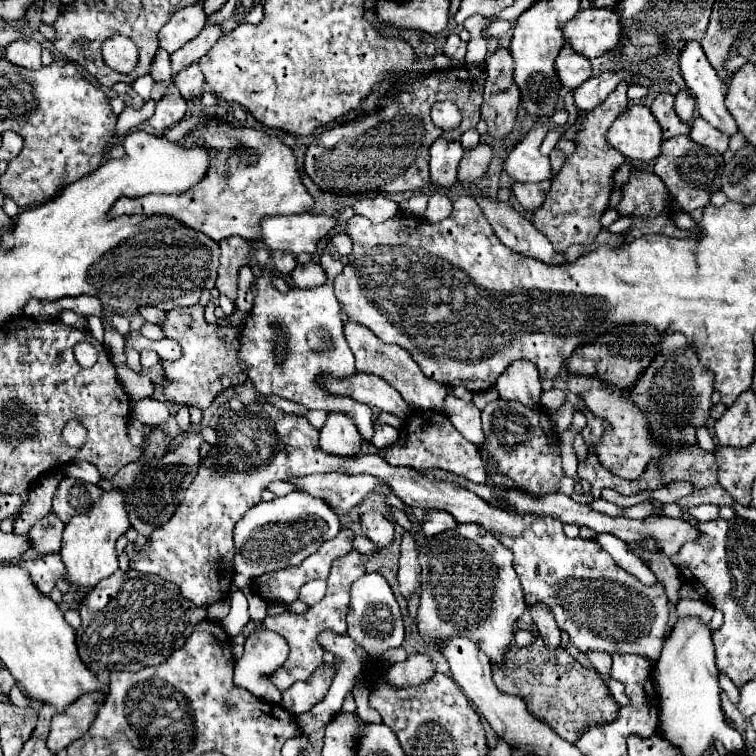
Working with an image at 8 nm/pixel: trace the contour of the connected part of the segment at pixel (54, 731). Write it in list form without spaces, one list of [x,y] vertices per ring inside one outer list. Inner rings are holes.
[[[89,693],[89,695],[83,695],[79,701],[75,701],[75,705],[67,709],[67,713],[53,715],[51,731],[47,737],[47,749],[53,755],[57,755],[65,747],[69,747],[75,739],[83,737],[91,721],[95,719],[95,713],[101,707],[99,703],[101,703],[101,695]]]

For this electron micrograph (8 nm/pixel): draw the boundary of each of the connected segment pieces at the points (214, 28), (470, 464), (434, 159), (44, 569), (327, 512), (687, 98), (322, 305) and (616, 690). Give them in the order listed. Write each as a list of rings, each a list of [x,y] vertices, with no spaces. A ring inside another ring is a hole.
[[[205,25],[195,39],[191,39],[191,41],[185,43],[179,51],[175,51],[175,53],[171,55],[173,75],[179,73],[179,69],[187,67],[189,63],[201,59],[201,57],[215,45],[215,41],[221,37],[221,33],[223,33],[223,31],[221,31],[221,25]]]
[[[414,410],[405,427],[405,443],[391,445],[385,449],[385,461],[393,467],[413,467],[413,469],[445,469],[457,475],[465,475],[469,481],[485,483],[487,473],[483,469],[479,447],[467,441],[459,431],[451,426],[449,418],[434,418],[434,411]]]
[[[439,137],[431,145],[431,161],[429,161],[431,183],[435,187],[451,187],[457,181],[457,167],[461,157],[463,157],[461,141],[447,141]]]
[[[59,553],[41,555],[41,557],[33,557],[33,559],[21,559],[15,565],[23,567],[31,575],[35,587],[45,595],[49,595],[51,589],[55,587],[55,581],[59,577],[63,577],[63,561],[61,561]]]
[[[291,491],[285,497],[275,497],[273,501],[261,501],[251,507],[243,521],[235,527],[235,547],[239,553],[235,555],[235,573],[233,581],[239,589],[249,587],[249,583],[275,569],[283,569],[289,565],[299,565],[311,553],[319,549],[323,541],[333,539],[341,531],[339,515],[325,503],[307,493]]]
[[[681,91],[681,93],[675,95],[675,111],[677,111],[681,121],[685,121],[685,123],[693,121],[695,105],[697,105],[697,101],[689,91]]]
[[[321,257],[319,259],[323,271],[327,271],[327,281],[319,287],[311,289],[300,289],[292,287],[287,293],[279,293],[269,279],[269,273],[265,271],[253,285],[253,309],[251,313],[247,313],[245,323],[241,327],[241,339],[239,339],[239,365],[245,369],[245,373],[249,375],[249,379],[253,381],[255,389],[261,395],[279,395],[291,401],[299,401],[303,403],[307,409],[323,409],[329,413],[343,413],[347,417],[353,419],[353,423],[357,425],[361,437],[365,441],[371,441],[373,437],[373,411],[367,403],[359,403],[351,397],[341,397],[341,395],[333,395],[327,389],[323,389],[321,379],[323,377],[339,377],[339,379],[349,379],[355,373],[355,361],[351,357],[351,349],[345,341],[343,335],[343,319],[341,319],[341,305],[337,301],[337,297],[333,295],[333,281],[335,277],[343,271],[343,263],[333,263],[331,257]],[[279,345],[283,347],[283,359],[279,359],[275,353],[279,349]]]
[[[611,679],[607,685],[609,685],[609,691],[611,691],[611,695],[615,697],[615,701],[617,701],[619,705],[627,705],[627,695],[625,695],[625,687],[623,687],[623,683]]]

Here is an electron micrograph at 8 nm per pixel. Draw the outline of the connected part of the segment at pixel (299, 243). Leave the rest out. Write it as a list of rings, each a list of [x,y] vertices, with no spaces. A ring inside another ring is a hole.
[[[299,213],[263,217],[259,223],[261,243],[271,251],[283,253],[315,253],[317,243],[335,227],[335,219],[327,215]]]

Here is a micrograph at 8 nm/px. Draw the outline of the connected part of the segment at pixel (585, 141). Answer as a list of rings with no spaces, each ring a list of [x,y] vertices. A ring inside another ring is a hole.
[[[617,85],[615,93],[603,101],[603,105],[593,111],[579,111],[579,125],[575,133],[575,151],[565,159],[559,175],[553,177],[551,189],[545,197],[545,203],[533,213],[533,225],[551,241],[555,251],[563,253],[569,245],[591,247],[597,233],[601,231],[601,217],[609,207],[613,193],[613,175],[625,163],[625,157],[609,147],[605,135],[611,123],[629,107],[627,85]]]

